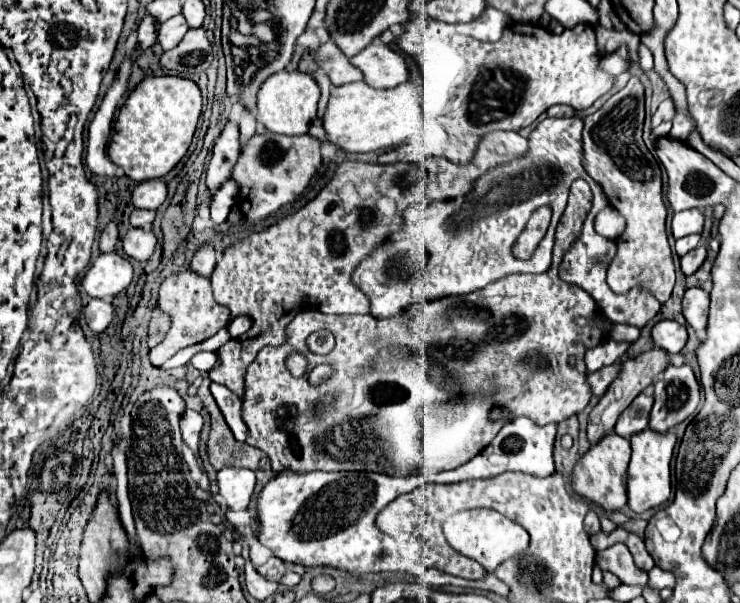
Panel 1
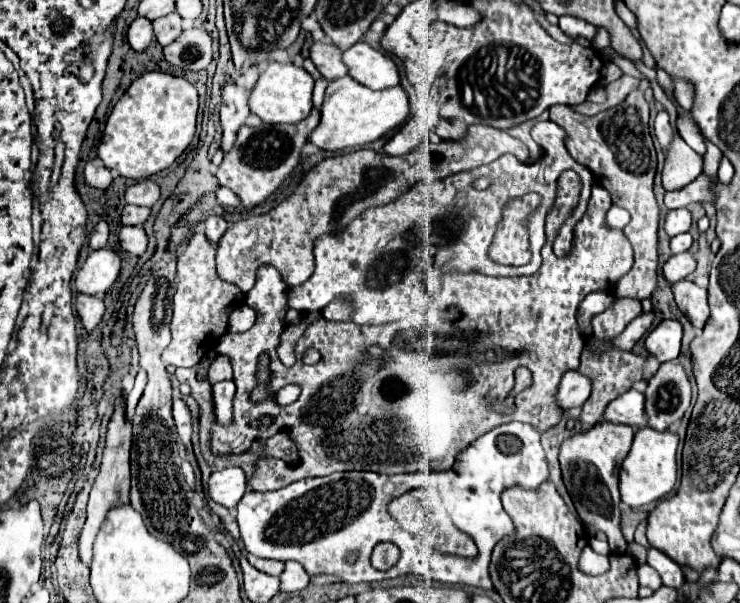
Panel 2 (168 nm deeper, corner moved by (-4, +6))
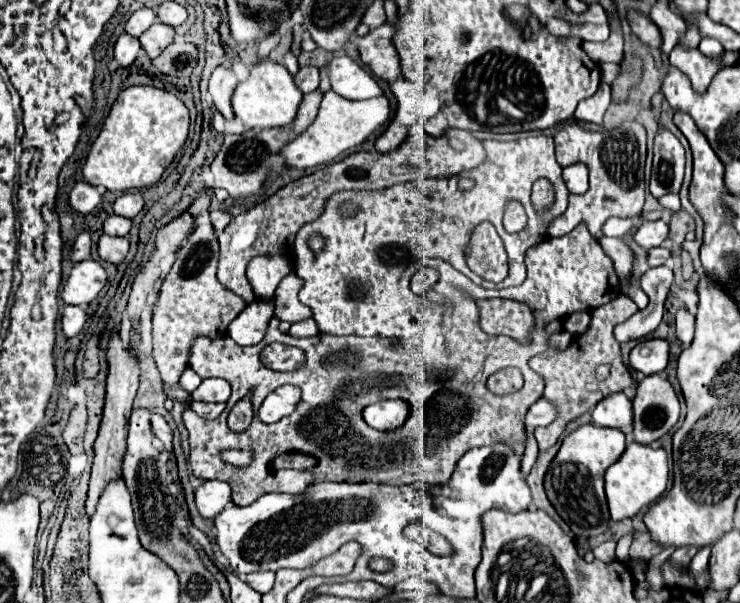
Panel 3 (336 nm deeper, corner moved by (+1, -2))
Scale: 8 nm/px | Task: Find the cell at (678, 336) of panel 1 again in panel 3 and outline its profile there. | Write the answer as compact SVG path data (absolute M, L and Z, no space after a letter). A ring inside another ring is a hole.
M651 338L645 342L639 342L631 350L631 366L643 374L655 374L663 372L669 362L669 342L661 338Z

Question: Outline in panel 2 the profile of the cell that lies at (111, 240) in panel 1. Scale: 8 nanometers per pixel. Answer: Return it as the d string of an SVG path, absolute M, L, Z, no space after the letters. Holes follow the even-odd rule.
M100 220L100 222L94 226L92 234L88 236L88 246L90 246L92 250L98 250L98 248L104 248L106 242L108 242L108 224L106 224L104 220Z

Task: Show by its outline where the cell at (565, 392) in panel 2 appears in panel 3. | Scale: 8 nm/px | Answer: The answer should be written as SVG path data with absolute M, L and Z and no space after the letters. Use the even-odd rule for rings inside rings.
M541 398L541 400L537 400L535 406L531 406L529 412L527 412L527 420L525 420L527 430L529 430L529 428L535 430L537 426L549 426L549 424L555 420L555 416L557 416L557 406L555 406L551 400Z

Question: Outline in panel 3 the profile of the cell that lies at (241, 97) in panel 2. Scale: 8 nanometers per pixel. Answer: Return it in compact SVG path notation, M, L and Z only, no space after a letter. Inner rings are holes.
M215 68L209 80L209 94L213 96L213 104L215 108L223 114L225 120L233 120L233 108L231 108L231 98L237 86L237 78L229 68Z

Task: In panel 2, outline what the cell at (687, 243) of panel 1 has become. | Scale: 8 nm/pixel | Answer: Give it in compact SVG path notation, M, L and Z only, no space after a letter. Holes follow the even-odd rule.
M686 232L686 234L678 234L674 238L670 238L670 250L672 254L680 254L680 252L686 252L692 244L692 236Z

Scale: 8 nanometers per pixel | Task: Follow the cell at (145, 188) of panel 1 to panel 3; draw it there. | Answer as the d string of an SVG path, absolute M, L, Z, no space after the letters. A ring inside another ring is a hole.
M127 192L123 196L119 196L113 204L113 212L119 216L127 216L127 218L135 218L145 206L145 200L139 192Z

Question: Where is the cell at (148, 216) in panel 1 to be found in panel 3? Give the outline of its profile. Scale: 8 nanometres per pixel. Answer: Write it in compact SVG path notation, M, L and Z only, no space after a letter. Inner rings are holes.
M111 216L103 224L103 232L109 236L127 236L131 230L131 220L123 216Z

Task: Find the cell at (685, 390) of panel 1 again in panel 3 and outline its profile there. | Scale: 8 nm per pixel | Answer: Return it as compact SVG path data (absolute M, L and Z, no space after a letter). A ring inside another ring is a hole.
M665 374L645 376L633 398L633 434L639 444L665 436L679 420L681 402Z

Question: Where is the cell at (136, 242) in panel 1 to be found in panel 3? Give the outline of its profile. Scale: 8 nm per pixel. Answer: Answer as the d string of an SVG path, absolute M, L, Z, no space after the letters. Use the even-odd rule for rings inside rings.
M103 234L97 244L97 252L103 260L121 264L129 252L129 238L119 238L119 236L107 236Z

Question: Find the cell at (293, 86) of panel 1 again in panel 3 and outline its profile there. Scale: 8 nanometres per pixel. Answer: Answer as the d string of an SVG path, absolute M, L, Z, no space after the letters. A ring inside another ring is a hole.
M263 60L253 66L249 78L235 88L235 96L231 100L235 116L245 124L245 128L279 128L291 124L297 116L299 104L303 100L303 92L295 86L293 76L283 64Z

